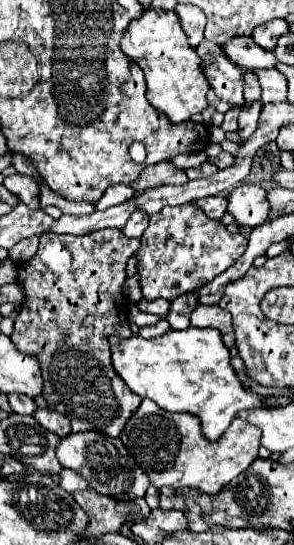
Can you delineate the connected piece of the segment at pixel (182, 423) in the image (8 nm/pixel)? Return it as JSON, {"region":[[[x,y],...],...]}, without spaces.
{"region":[[[142,400],[140,408],[126,422],[120,440],[144,474],[148,474],[152,486],[188,486],[204,494],[218,494],[222,486],[226,486],[258,458],[260,430],[242,418],[236,418],[218,442],[206,442],[202,438],[198,418],[192,414],[166,414],[166,410],[158,410],[156,402]]]}

